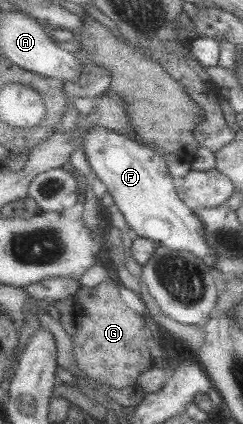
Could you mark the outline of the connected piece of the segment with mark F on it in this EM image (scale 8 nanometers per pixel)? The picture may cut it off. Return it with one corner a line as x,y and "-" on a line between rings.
103,125
91,127
88,133
82,136
82,144
84,144
83,150
91,170
107,186
108,193
122,212
129,228
133,230
134,236
154,240
159,245
168,246
178,251
194,252
200,259
206,260
211,268
214,268
217,255
204,237
204,224
200,222
195,211
181,200
179,193
185,195
185,191
178,188
179,181
171,176
161,151
155,146
141,141
137,142
134,138

